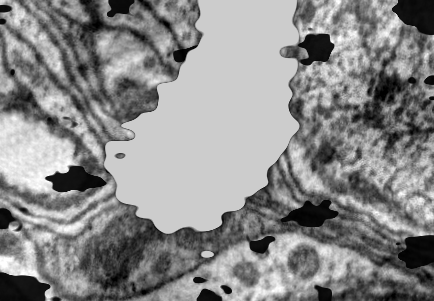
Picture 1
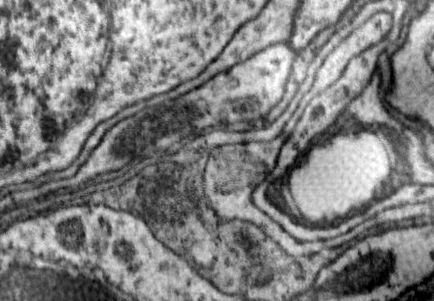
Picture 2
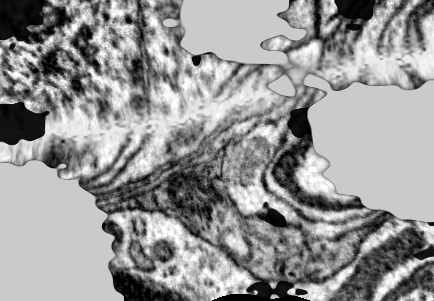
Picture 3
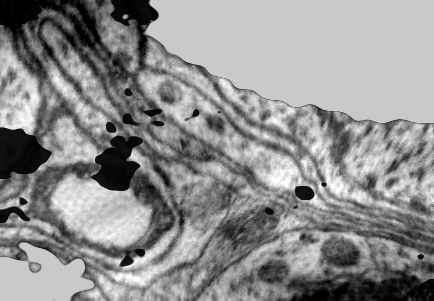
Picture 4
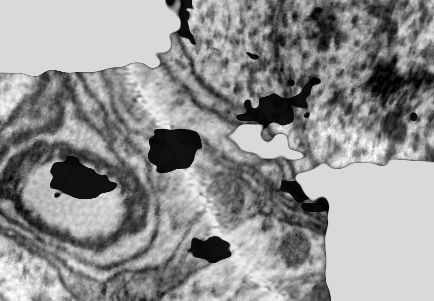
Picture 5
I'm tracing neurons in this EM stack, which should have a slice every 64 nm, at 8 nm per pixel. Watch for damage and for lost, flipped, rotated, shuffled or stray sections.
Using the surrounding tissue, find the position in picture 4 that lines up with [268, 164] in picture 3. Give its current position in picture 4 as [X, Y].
[170, 210]

